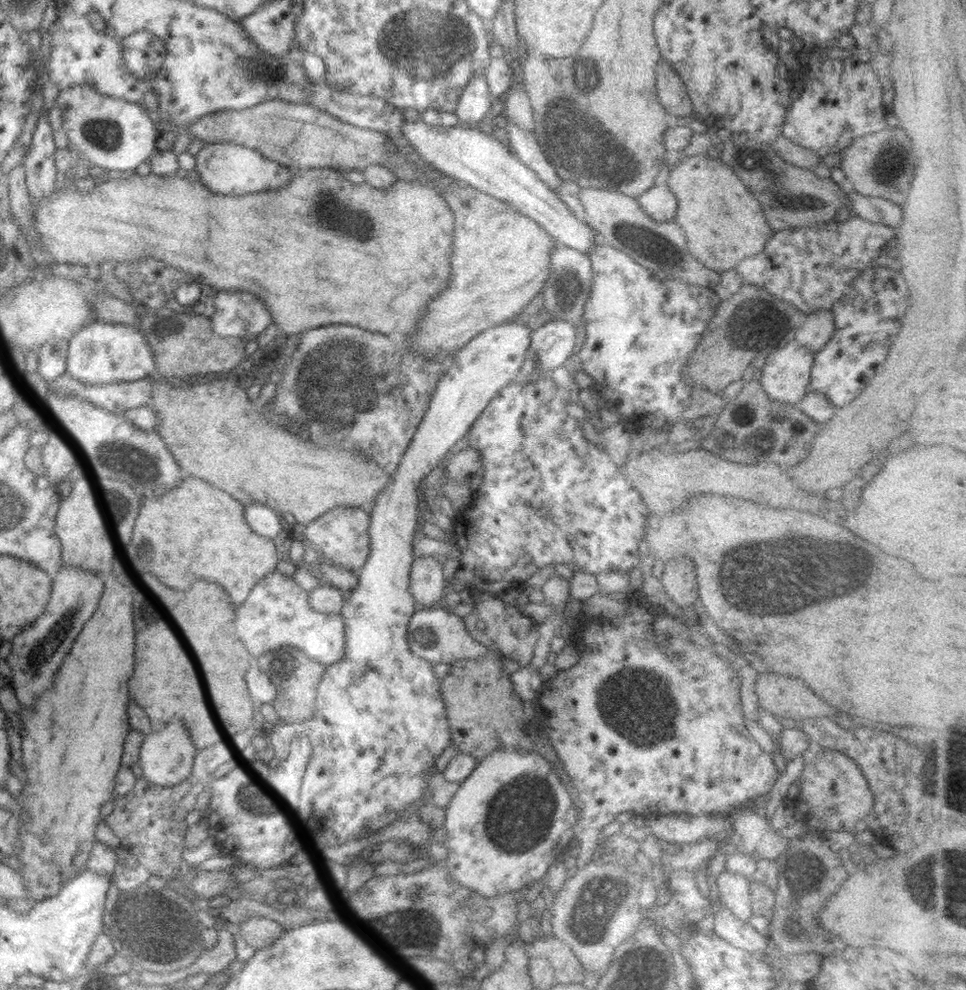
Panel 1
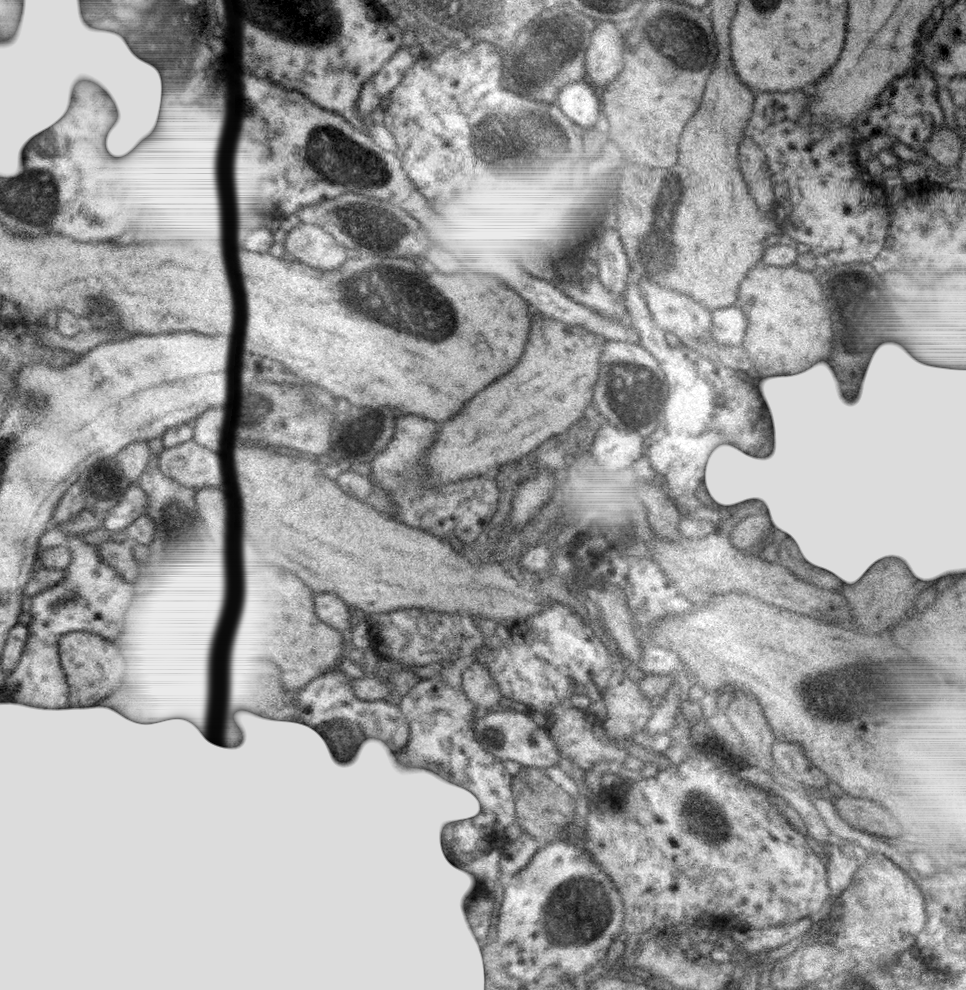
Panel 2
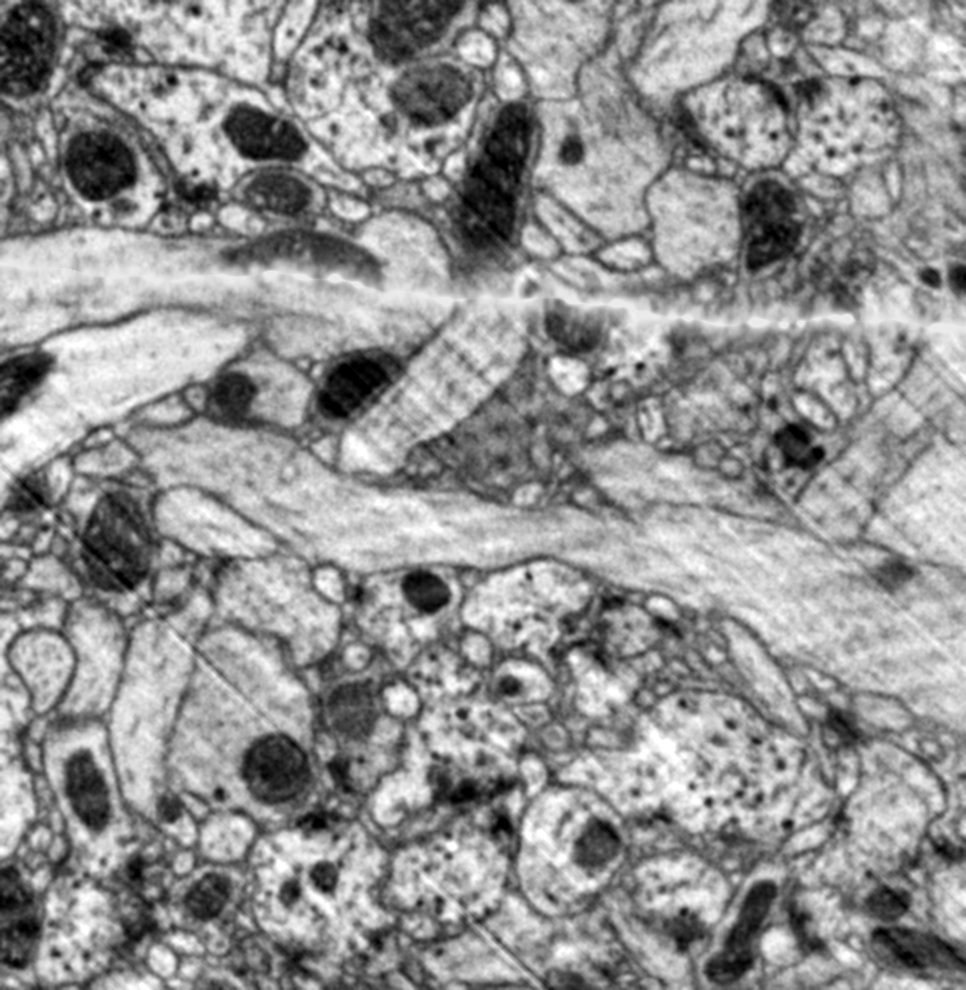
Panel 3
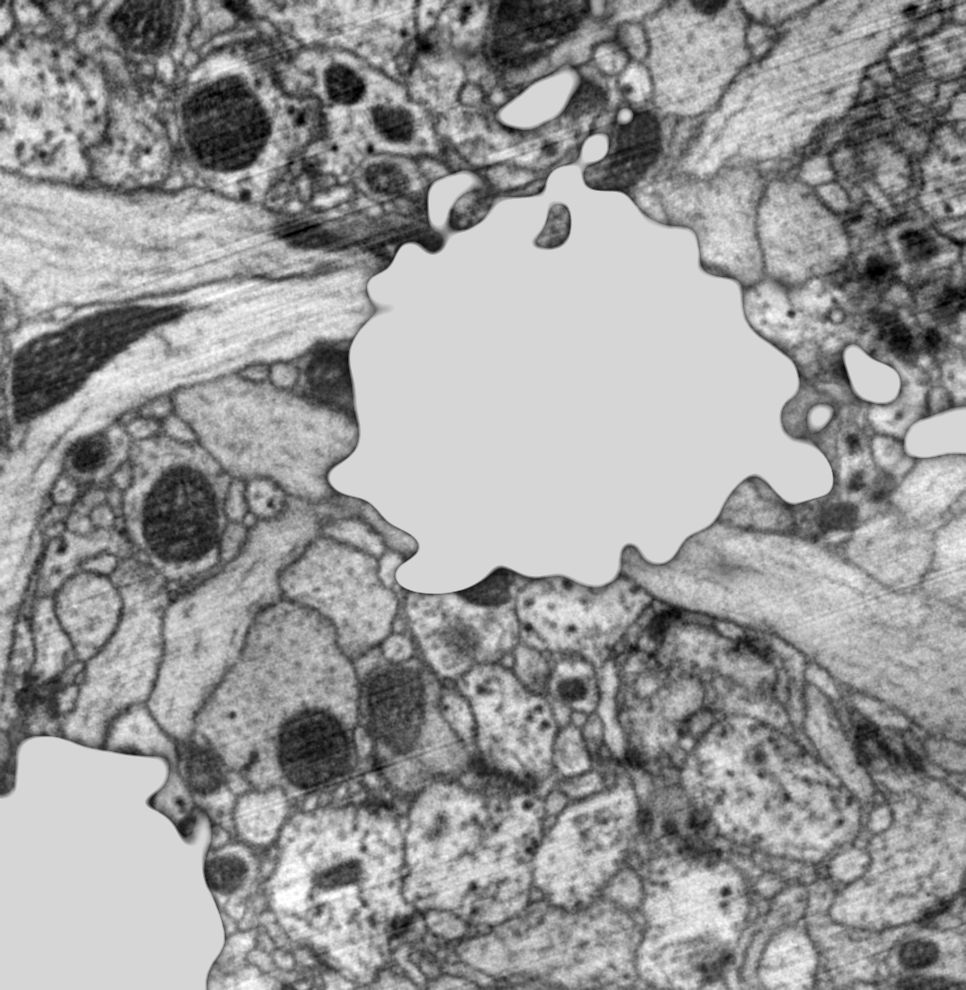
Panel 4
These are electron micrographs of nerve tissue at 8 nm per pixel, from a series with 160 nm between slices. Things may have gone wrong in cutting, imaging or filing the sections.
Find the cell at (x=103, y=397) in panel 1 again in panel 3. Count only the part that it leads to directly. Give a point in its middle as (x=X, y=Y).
(x=115, y=460)

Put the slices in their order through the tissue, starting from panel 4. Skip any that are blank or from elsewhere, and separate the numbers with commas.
4, 3, 2, 1

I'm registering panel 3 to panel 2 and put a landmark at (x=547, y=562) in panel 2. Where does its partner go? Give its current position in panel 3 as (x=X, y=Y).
(x=521, y=503)

